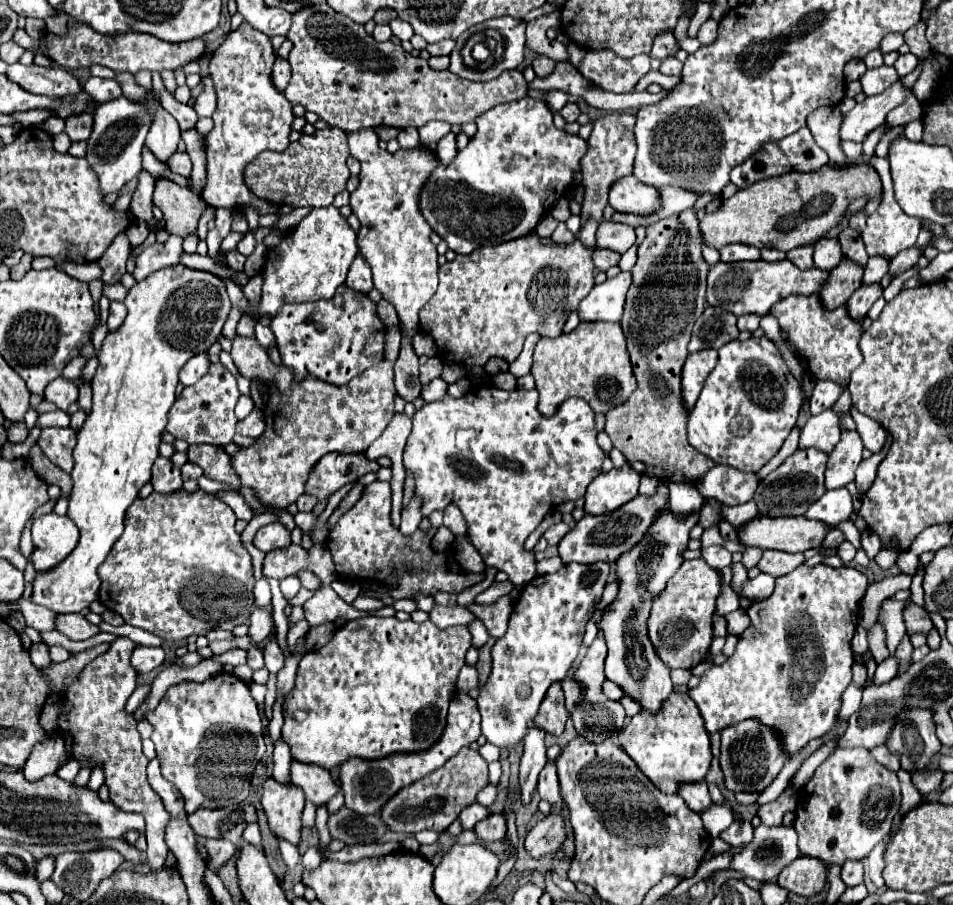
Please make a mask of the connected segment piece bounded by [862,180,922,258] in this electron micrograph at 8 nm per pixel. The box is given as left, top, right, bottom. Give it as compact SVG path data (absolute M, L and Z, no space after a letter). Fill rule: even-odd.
M884 180L884 198L878 210L868 216L866 228L862 230L868 256L882 254L886 258L894 258L900 250L916 244L920 226L922 220L900 210L900 204L892 194L892 180Z

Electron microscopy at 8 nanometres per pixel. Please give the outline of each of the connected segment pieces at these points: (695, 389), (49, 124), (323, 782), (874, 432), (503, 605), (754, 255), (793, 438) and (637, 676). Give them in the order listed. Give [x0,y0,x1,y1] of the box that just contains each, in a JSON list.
[[682,348,718,410],[40,116,65,135],[290,762,338,806],[850,405,888,452],[466,596,512,638],[720,244,760,262],[756,428,800,480],[600,510,698,712]]

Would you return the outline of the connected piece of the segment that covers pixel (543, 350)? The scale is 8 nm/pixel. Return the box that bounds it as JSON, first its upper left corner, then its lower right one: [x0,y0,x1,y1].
[532,322,636,416]

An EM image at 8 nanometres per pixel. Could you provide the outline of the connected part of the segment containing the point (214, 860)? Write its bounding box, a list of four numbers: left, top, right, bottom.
[206,838,236,874]

